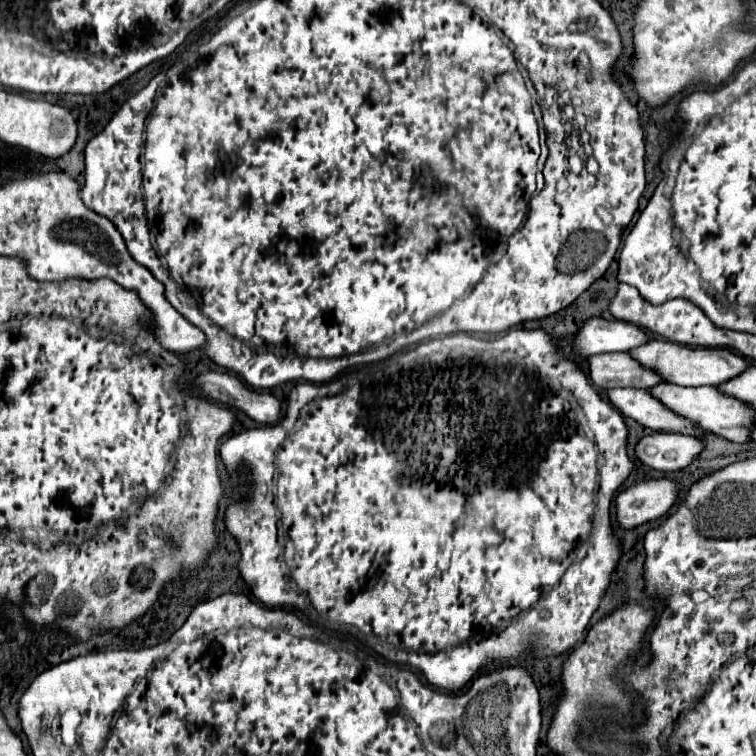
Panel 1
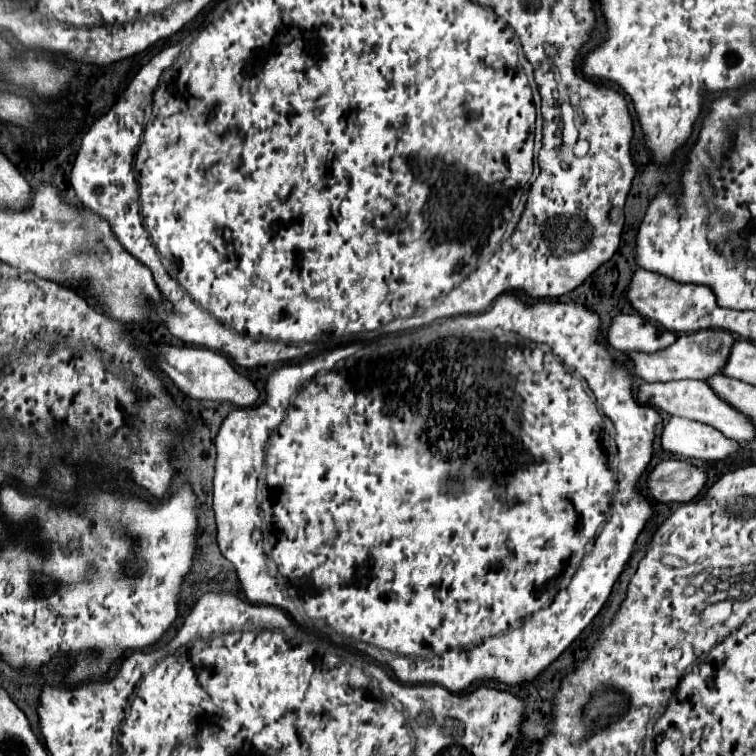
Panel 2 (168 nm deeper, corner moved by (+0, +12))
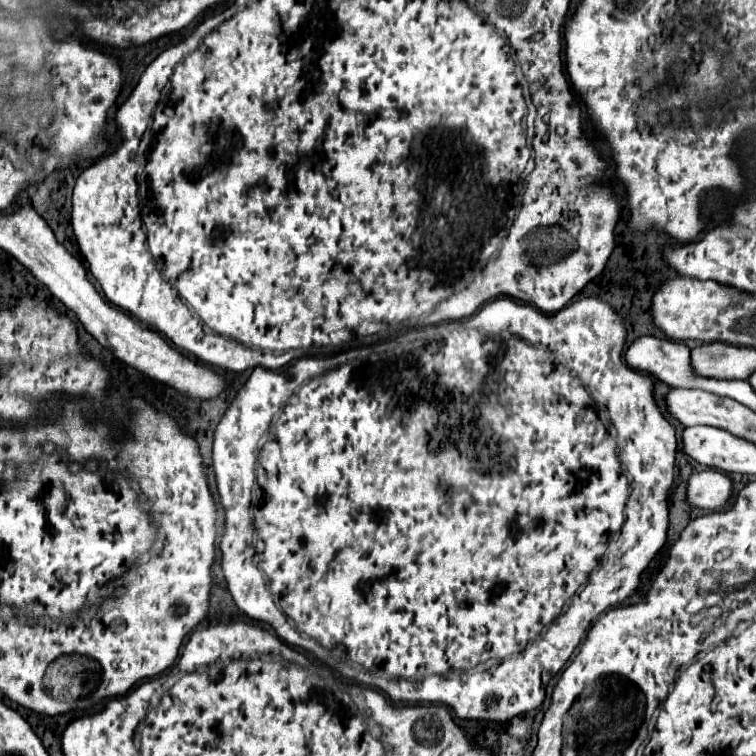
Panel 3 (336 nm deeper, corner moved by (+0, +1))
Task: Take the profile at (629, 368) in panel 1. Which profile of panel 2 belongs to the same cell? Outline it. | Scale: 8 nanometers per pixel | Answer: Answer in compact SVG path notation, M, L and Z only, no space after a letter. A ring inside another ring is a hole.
M700 330L692 334L680 334L674 344L652 354L628 352L628 358L634 364L634 374L644 382L670 382L670 380L686 380L686 378L706 380L714 374L720 374L720 368L726 362L732 344L734 344L734 336L726 330Z

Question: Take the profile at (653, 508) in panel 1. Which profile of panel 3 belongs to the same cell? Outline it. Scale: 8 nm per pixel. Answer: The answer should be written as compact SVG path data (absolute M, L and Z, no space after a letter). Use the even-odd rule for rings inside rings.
M716 469L694 473L688 481L688 503L700 509L720 509L728 503L734 483Z

